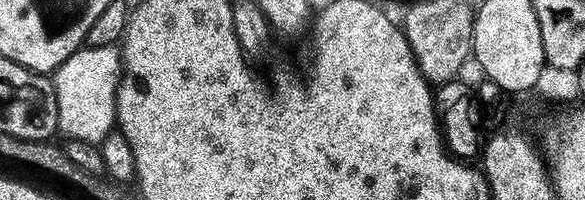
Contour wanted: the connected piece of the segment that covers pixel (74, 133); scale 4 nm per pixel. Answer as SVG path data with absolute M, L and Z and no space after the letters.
M82 46L59 65L52 74L53 97L59 116L57 129L67 139L78 139L99 145L113 128L116 121L116 88L123 75L123 57L115 46Z

